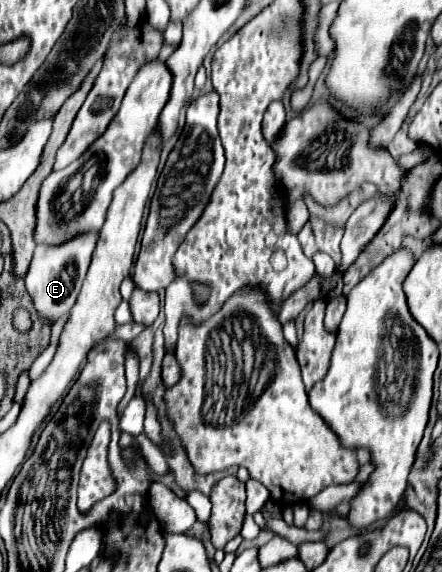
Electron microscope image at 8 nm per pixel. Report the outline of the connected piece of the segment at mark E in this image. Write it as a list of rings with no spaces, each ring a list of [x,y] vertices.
[[[81,233],[59,247],[39,245],[35,249],[31,267],[25,275],[25,287],[27,287],[27,293],[33,297],[33,305],[35,305],[37,313],[43,319],[55,323],[65,313],[69,313],[71,307],[75,305],[81,283],[85,279],[85,273],[87,273],[87,267],[91,261],[91,253],[97,243],[97,237],[99,237],[99,233]]]

